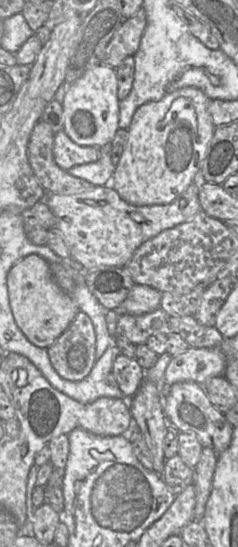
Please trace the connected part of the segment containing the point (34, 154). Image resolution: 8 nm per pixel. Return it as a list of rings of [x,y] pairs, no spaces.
[[[39,121],[28,143],[28,160],[43,189],[48,194],[59,195],[74,195],[93,189],[92,183],[70,175],[57,165],[53,156],[54,136],[51,127]]]

